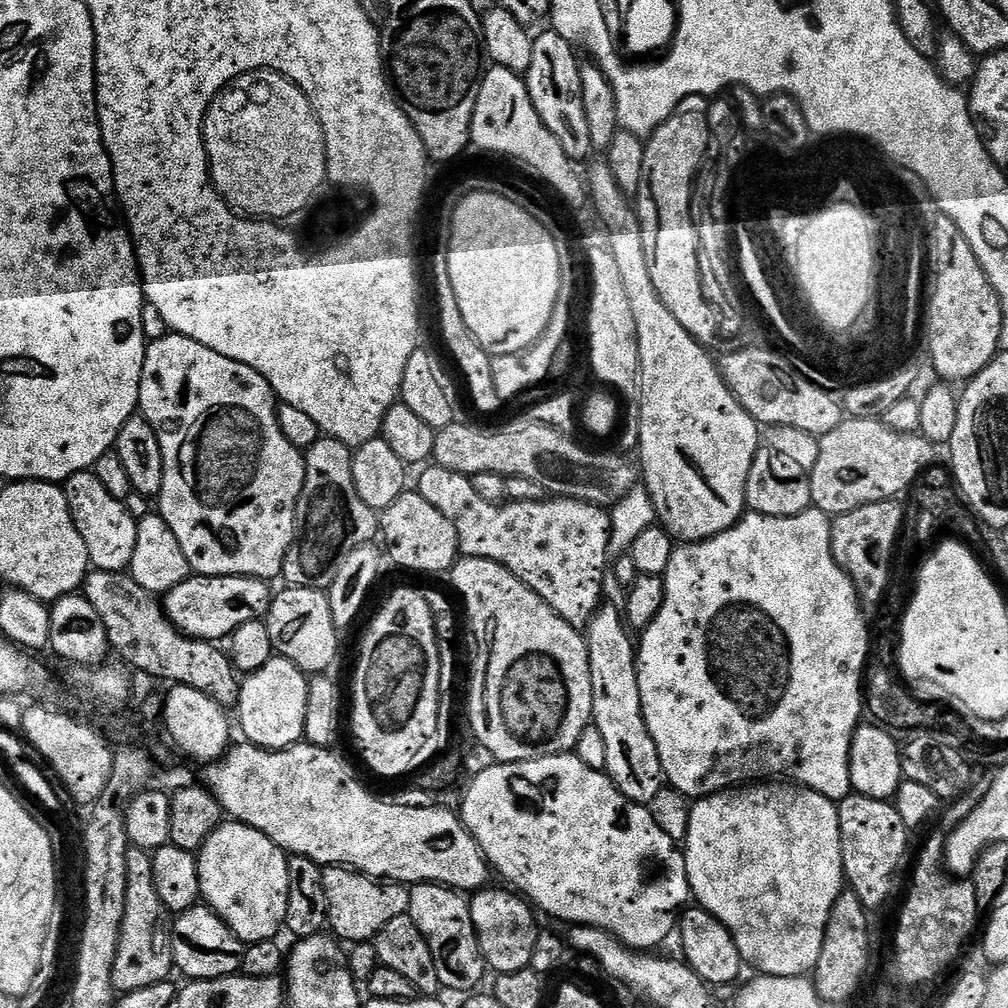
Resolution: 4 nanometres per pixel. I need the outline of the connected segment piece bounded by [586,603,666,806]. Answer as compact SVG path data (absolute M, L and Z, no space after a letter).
M605 603L594 613L592 621L586 626L586 639L592 683L592 719L595 728L602 734L602 742L606 742L606 775L613 780L618 791L630 802L648 806L661 788L665 787L666 781L662 762L658 758L658 750L654 746L654 738L650 738L650 730L642 714L642 698L638 690L636 673L638 652L634 647L633 635L622 613L610 603Z

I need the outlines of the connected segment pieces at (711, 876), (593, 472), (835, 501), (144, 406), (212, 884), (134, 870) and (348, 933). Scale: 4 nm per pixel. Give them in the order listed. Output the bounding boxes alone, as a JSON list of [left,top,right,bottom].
[[682,782,845,977],[432,422,638,510],[811,418,937,518],[138,334,304,581],[196,822,290,945],[112,847,174,994],[324,866,410,945]]

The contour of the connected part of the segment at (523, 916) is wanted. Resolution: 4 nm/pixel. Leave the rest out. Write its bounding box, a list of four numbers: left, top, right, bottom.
[469,886,540,973]

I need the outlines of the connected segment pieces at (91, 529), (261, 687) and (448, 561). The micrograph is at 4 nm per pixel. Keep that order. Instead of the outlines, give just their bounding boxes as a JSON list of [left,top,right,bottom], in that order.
[[62,471,137,572],[238,655,309,750],[378,490,461,573]]

